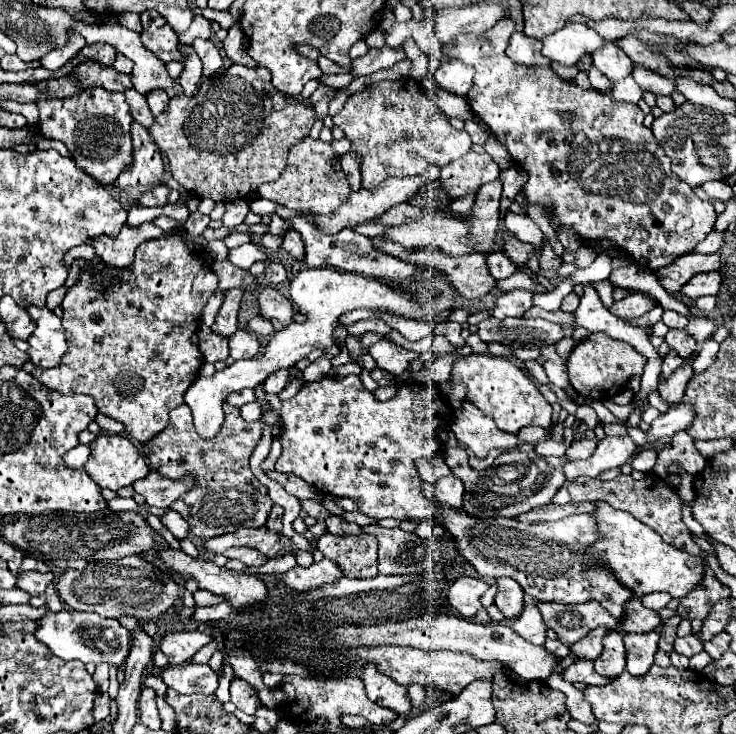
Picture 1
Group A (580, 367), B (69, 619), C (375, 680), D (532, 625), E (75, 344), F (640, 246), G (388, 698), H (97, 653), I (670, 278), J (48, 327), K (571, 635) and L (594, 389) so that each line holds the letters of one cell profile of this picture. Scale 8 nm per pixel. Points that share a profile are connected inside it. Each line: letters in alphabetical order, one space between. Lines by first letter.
A L
B H
C G
D
E
F
I
J
K

